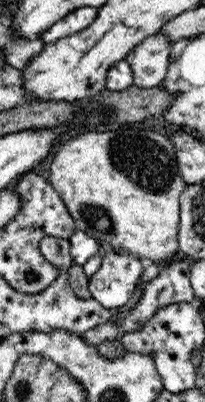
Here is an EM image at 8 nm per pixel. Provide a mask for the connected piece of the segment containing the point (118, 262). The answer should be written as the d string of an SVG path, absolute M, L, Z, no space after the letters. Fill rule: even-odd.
M125 252L106 253L102 257L102 265L89 279L88 291L106 309L120 308L134 295L146 266L146 263Z

